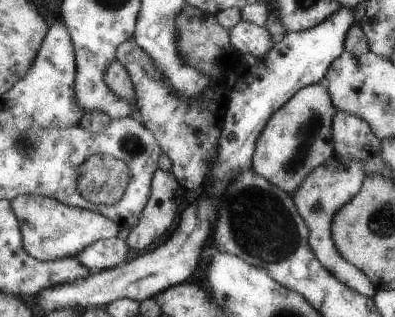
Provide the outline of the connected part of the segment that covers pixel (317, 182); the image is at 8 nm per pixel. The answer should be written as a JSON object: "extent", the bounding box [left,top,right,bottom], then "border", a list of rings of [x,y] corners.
{"extent":[292,153,377,299],"border":[[[334,153],[328,160],[323,161],[322,165],[314,167],[313,171],[305,177],[305,180],[302,180],[299,188],[292,193],[292,199],[296,204],[298,213],[301,213],[306,225],[309,227],[309,244],[318,261],[334,277],[337,277],[339,282],[347,285],[360,295],[372,299],[377,292],[374,284],[362,270],[348,263],[340,255],[331,232],[331,221],[334,214],[347,201],[350,201],[351,197],[358,193],[365,176],[365,167],[358,158],[339,156]]]}

